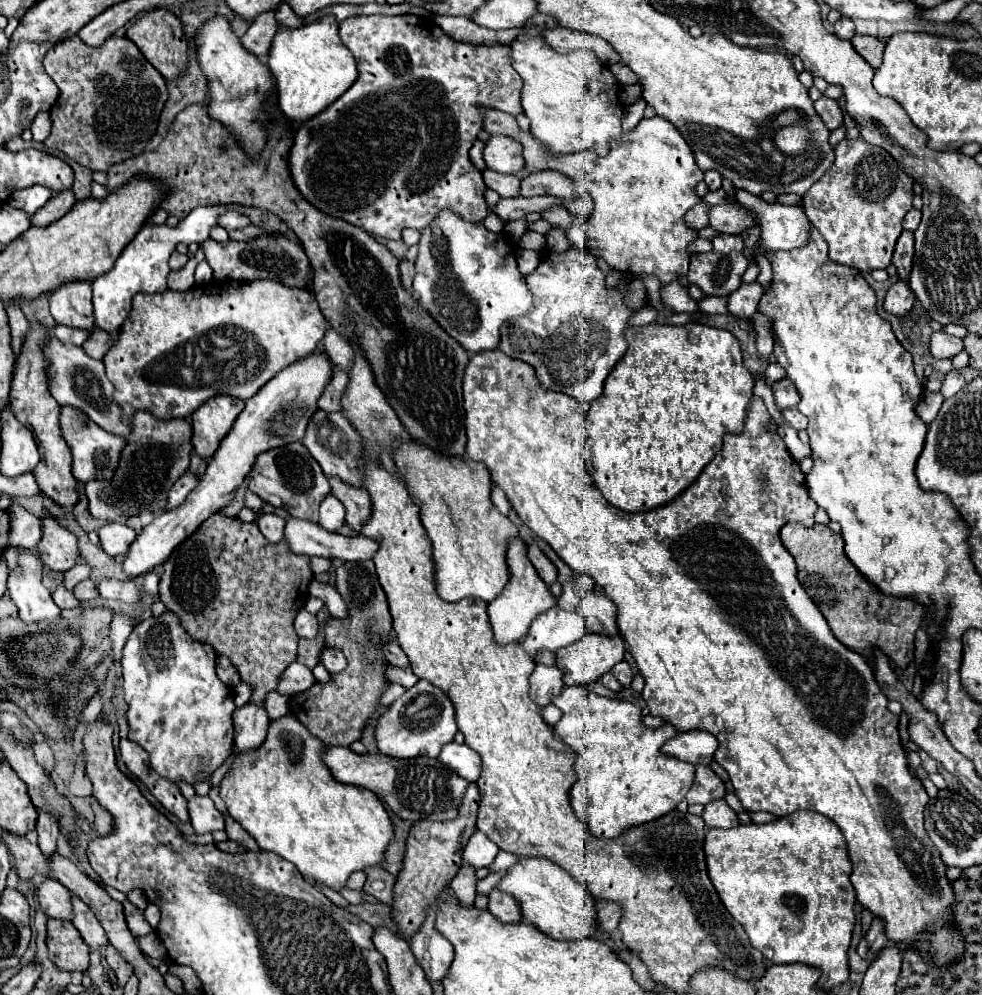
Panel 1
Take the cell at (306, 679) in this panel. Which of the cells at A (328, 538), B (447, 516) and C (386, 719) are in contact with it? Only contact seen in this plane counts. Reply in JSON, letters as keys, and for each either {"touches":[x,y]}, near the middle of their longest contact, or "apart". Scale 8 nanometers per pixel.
{"A":"apart","B":"apart","C":"apart"}

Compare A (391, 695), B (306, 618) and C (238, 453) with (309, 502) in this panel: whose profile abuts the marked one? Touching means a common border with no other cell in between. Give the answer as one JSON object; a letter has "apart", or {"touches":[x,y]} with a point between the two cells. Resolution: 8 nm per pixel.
{"A":"apart","B":"apart","C":{"touches":[267,451]}}

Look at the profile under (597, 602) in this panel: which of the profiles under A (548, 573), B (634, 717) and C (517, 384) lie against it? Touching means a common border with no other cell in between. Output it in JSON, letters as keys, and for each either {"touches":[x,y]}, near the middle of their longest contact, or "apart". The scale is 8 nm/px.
{"A":"apart","B":"apart","C":{"touches":[615,608]}}

